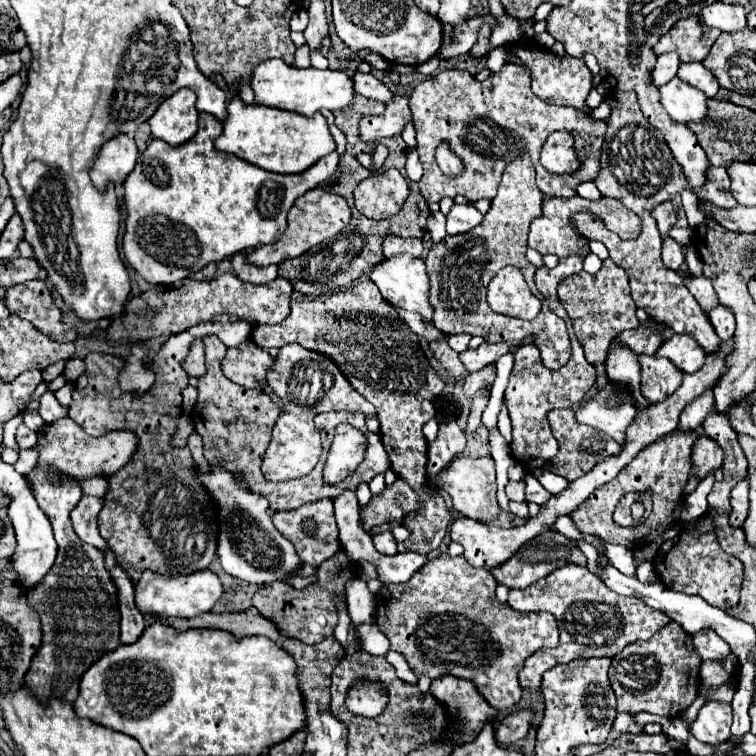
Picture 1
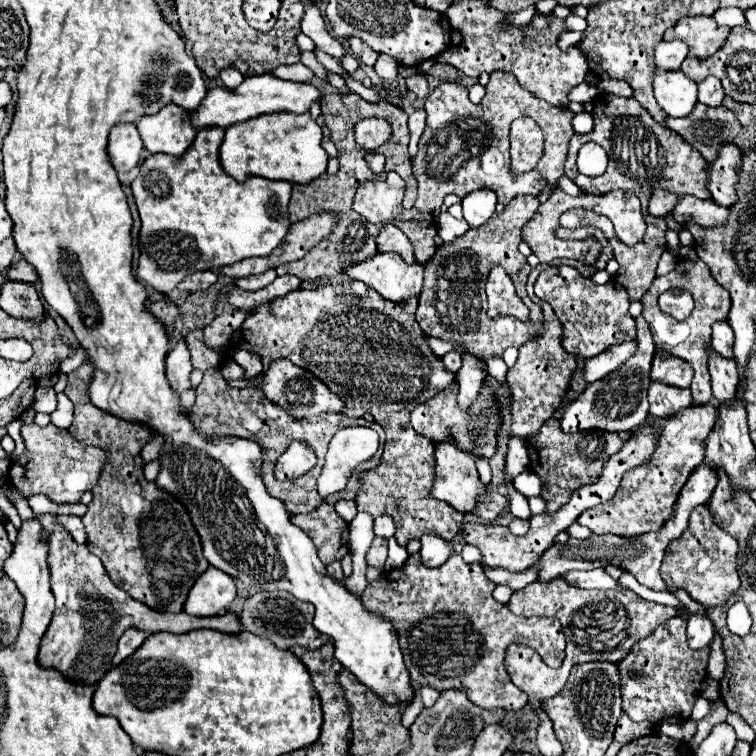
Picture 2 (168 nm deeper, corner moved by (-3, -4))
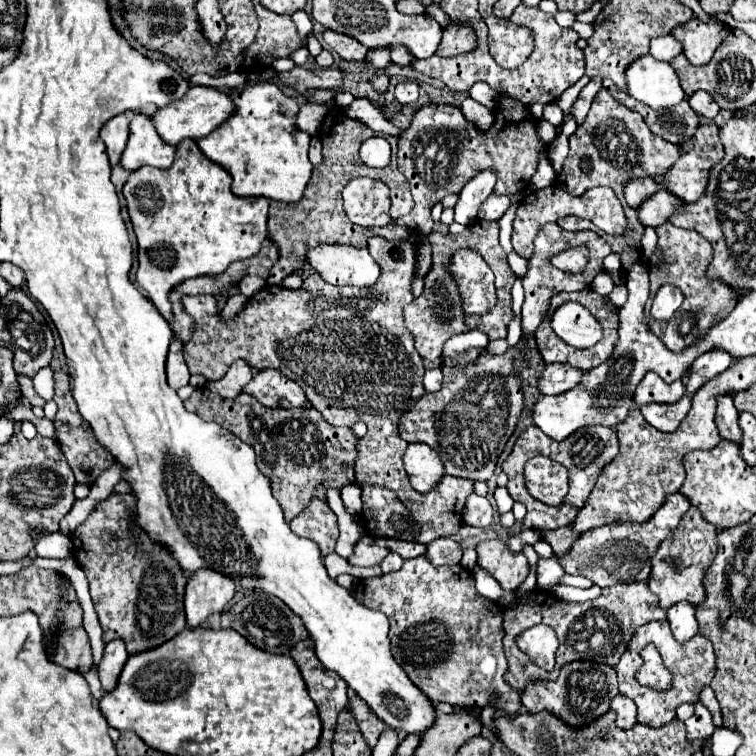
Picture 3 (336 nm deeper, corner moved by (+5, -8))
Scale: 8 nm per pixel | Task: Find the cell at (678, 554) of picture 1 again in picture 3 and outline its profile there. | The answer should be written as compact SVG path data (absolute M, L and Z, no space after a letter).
M690 506L690 510L682 516L674 536L666 538L652 558L652 574L650 574L648 586L650 586L652 594L658 596L662 610L668 610L682 600L686 600L694 606L698 606L706 600L704 576L706 576L706 570L710 568L716 552L718 552L716 526L710 524L708 520L704 520L698 508Z

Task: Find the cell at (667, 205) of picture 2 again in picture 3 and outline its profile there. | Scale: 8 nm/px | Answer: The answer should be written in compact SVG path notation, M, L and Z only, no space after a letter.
M630 180L630 184L626 184L626 188L624 188L624 196L626 196L626 202L636 210L656 190L658 190L658 184L654 180Z

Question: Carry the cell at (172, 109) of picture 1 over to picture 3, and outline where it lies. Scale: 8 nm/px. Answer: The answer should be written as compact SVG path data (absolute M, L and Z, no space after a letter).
M134 114L130 122L128 146L122 154L122 166L126 170L138 170L142 164L168 168L174 162L176 148L160 138L154 122L146 114Z

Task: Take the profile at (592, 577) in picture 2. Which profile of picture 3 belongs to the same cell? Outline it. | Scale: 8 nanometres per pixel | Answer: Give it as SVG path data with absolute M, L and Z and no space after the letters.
M554 556L552 558L542 558L538 562L538 570L536 570L536 578L538 578L538 588L542 590L552 590L554 586L560 584L560 578L564 576L562 568L556 564Z

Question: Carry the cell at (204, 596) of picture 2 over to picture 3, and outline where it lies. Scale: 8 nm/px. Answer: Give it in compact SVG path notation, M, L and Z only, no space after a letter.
M210 568L192 572L184 596L186 622L192 628L200 626L210 614L222 612L224 606L232 600L232 596L234 580L230 580L228 576Z

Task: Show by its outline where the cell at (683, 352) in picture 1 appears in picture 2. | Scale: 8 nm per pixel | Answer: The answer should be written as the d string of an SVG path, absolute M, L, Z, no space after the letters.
M658 350L652 360L652 380L676 388L688 388L692 382L692 368L688 362Z

